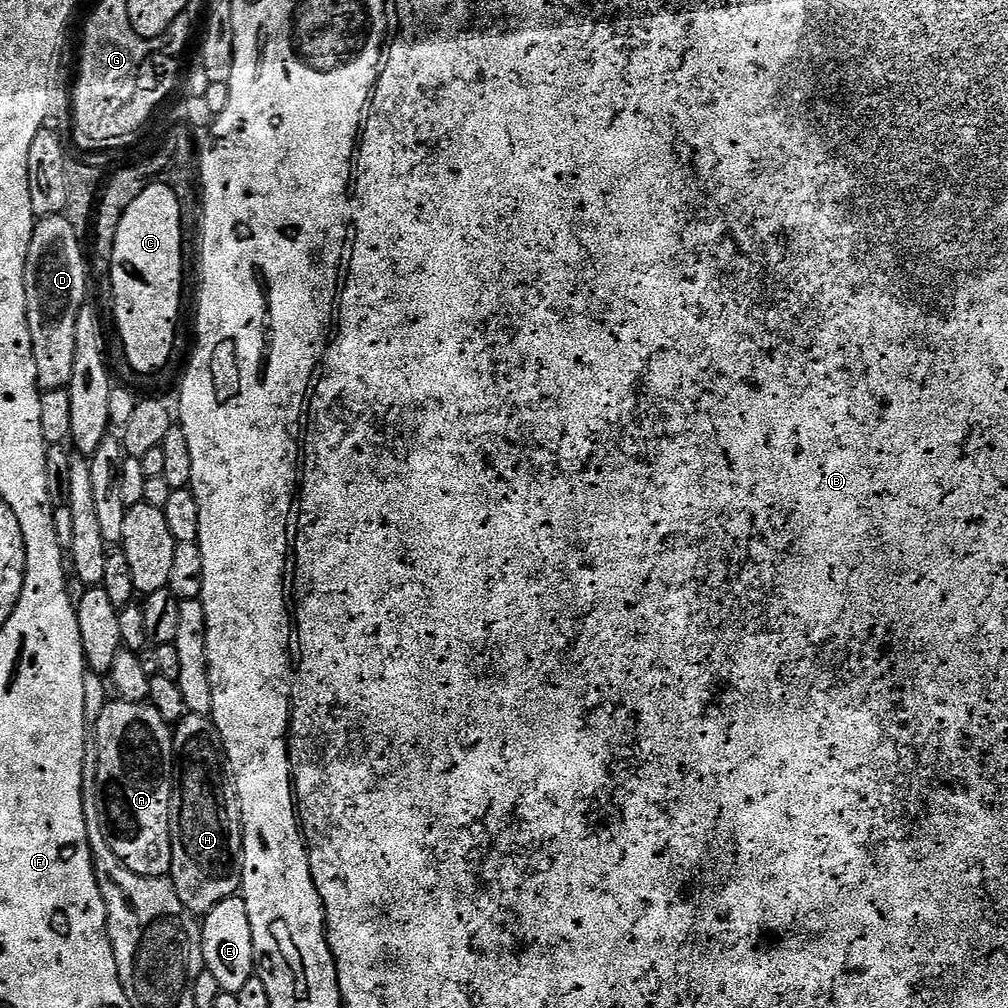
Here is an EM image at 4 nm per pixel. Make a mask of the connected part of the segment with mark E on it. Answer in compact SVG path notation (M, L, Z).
M237 894L218 902L218 906L214 906L214 910L210 910L203 917L202 927L205 969L210 974L214 974L214 978L218 978L220 989L238 994L242 986L250 982L250 978L258 968L250 914L246 910L243 895Z

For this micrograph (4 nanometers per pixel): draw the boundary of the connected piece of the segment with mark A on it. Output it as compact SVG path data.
M113 699L113 704L108 704L100 712L100 717L94 720L94 740L100 743L100 761L96 764L95 783L100 785L100 798L104 801L102 823L108 834L108 841L114 850L114 854L134 874L143 876L167 877L172 871L172 846L174 843L174 801L178 796L178 761L176 758L176 741L174 739L174 728L170 721L159 712L158 708L151 702L139 704L129 700Z

